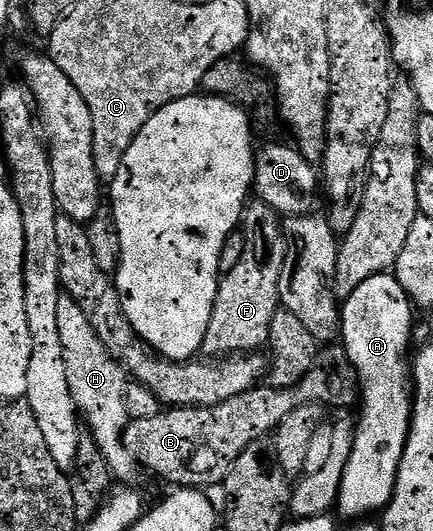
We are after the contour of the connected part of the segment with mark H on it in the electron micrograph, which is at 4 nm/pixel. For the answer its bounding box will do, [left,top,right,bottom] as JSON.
[59,296,139,480]

